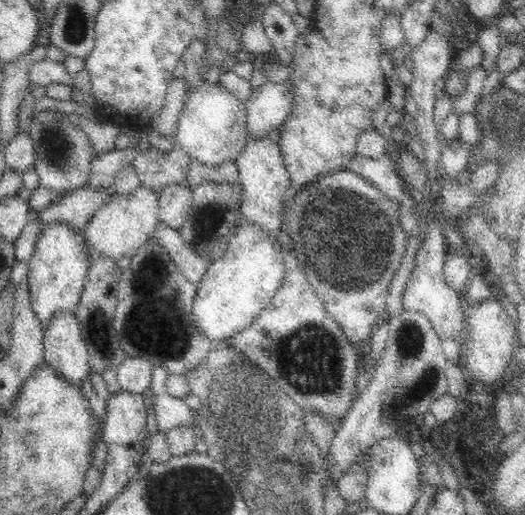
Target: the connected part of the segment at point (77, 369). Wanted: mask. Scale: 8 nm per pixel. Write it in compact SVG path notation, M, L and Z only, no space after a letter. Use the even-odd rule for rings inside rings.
M74 310L56 312L44 326L44 362L79 385L91 371L81 323Z

